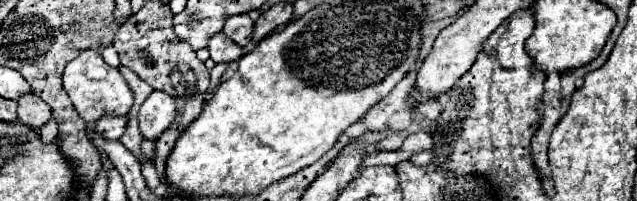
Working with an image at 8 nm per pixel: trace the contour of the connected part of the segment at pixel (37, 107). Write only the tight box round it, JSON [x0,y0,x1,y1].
[18,94,50,128]

